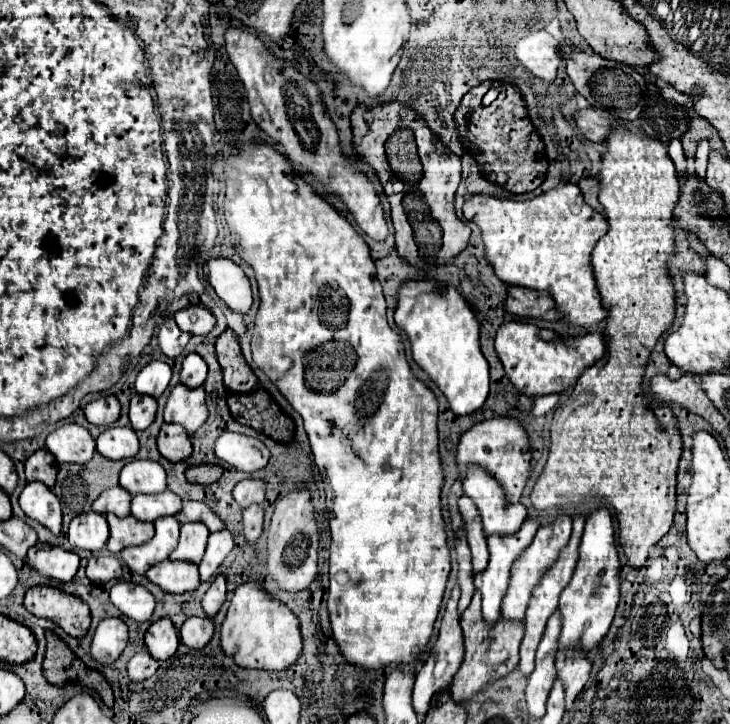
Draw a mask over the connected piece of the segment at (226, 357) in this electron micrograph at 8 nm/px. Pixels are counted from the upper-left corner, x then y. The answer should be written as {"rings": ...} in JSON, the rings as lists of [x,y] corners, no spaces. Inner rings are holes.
{"rings":[[[225,330],[223,336],[217,338],[215,344],[217,350],[217,360],[223,370],[223,384],[231,392],[237,394],[249,394],[257,386],[257,378],[243,360],[239,340],[231,330]]]}

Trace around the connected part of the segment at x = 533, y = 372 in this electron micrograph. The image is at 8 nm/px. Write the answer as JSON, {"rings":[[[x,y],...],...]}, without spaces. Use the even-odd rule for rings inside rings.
{"rings":[[[507,322],[497,330],[495,336],[495,352],[505,368],[505,374],[509,376],[513,386],[529,398],[567,392],[577,382],[581,372],[595,364],[605,354],[605,346],[595,342],[589,334],[579,338],[577,344],[573,346],[561,344],[563,340],[543,340],[543,338],[545,338],[543,330],[523,322]]]}

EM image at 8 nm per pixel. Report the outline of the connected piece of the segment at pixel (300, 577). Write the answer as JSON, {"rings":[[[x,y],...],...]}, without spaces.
{"rings":[[[307,490],[289,492],[275,506],[269,536],[267,536],[267,576],[277,582],[285,592],[305,590],[317,576],[317,546],[319,546],[319,528],[313,518],[313,506],[309,502]]]}

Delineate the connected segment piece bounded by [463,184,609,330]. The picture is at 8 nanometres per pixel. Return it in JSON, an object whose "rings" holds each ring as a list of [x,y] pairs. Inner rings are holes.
{"rings":[[[563,184],[549,192],[535,196],[533,200],[513,202],[499,200],[487,194],[471,196],[463,204],[463,216],[469,222],[475,222],[481,230],[487,262],[493,266],[493,272],[509,286],[523,286],[531,290],[545,290],[553,296],[557,312],[563,316],[561,320],[569,326],[579,326],[583,330],[591,330],[601,324],[607,312],[601,306],[601,298],[595,286],[593,268],[591,268],[591,252],[597,240],[607,232],[607,220],[603,214],[595,212],[585,204],[581,190],[575,184]]]}

